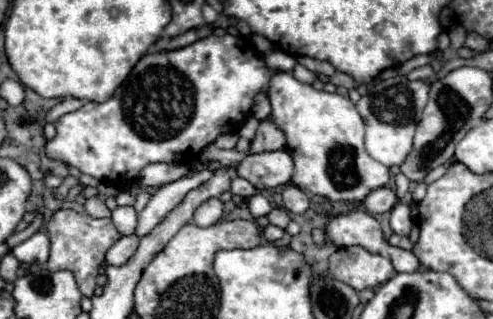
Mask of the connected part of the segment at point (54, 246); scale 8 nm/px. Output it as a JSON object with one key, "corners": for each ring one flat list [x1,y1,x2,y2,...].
{"corners":[[61,209,57,211,47,227,49,239,51,239,51,257,47,261,49,271,61,271,67,269,75,275,79,291,85,297,95,295,95,277,99,275,99,267,105,261,107,249,121,237,111,219,95,219,89,217,87,213,77,213,73,209]]}

